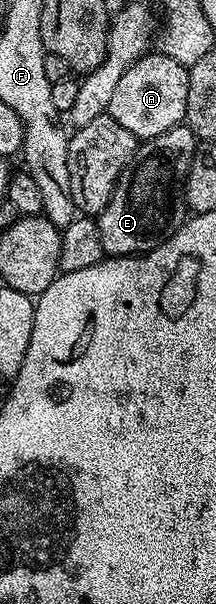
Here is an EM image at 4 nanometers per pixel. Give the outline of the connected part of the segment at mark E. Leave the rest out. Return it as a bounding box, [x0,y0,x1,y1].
[97,124,197,258]

